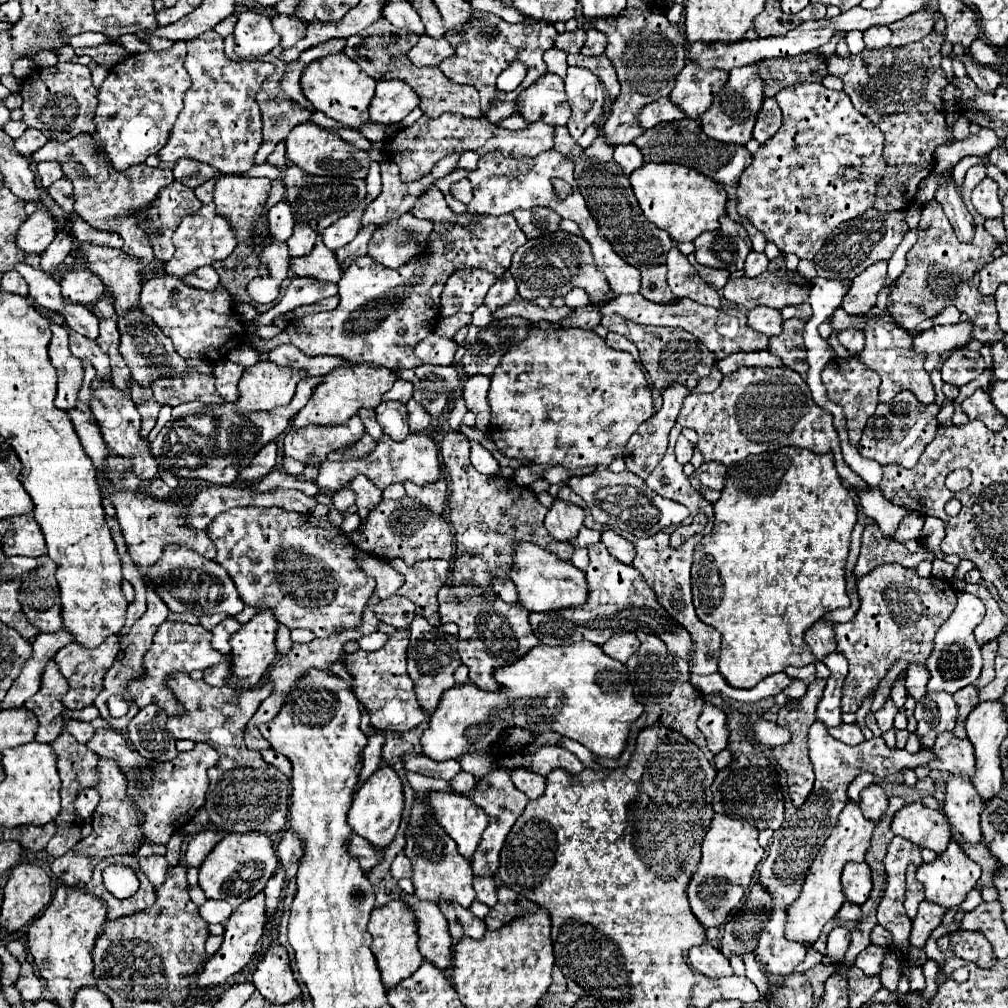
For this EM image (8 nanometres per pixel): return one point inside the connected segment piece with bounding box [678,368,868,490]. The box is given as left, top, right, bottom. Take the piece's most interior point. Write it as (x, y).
(754, 410)

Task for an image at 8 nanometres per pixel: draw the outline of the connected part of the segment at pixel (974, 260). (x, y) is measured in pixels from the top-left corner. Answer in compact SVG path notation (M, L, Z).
M936 200L922 206L922 218L916 232L918 242L910 248L906 270L896 280L896 288L888 298L888 314L898 326L912 332L926 318L938 316L946 306L956 306L974 322L976 340L984 344L994 344L1004 338L1004 332L998 326L994 296L982 296L978 292L978 272L994 260L992 252L998 248L998 242L984 230L984 216L974 216L974 222L976 236L972 242L964 244L956 238L950 222L942 212L942 206L938 206Z

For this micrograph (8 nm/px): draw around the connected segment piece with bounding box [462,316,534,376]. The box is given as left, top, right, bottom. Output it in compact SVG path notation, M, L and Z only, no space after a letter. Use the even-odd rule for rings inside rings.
M510 316L502 320L492 320L484 328L470 326L466 336L466 354L462 356L462 366L468 376L486 374L492 376L500 358L512 348L518 346L528 332L534 330L534 324L522 316Z

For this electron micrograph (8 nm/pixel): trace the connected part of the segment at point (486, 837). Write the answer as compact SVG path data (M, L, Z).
M494 768L490 774L486 774L482 780L476 782L472 800L474 800L474 804L478 804L480 808L484 808L484 812L488 814L490 824L488 824L488 828L484 830L482 840L480 840L480 846L478 846L478 850L474 852L470 864L472 864L474 876L478 876L478 878L488 878L488 876L494 876L494 872L498 870L498 856L500 856L502 844L504 844L510 828L514 826L514 822L518 820L518 816L520 816L522 810L526 808L528 796L516 790L516 786L514 786L512 780L510 780L510 772L508 772L508 770L504 770L504 768Z

